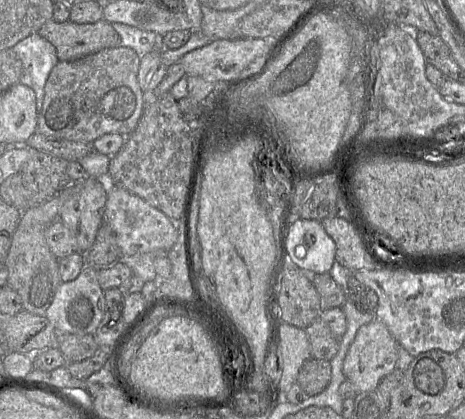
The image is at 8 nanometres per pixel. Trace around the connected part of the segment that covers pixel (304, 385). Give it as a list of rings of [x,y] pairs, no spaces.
[[[311,357],[301,366],[296,382],[303,392],[310,397],[323,392],[329,385],[330,380],[330,361]]]

